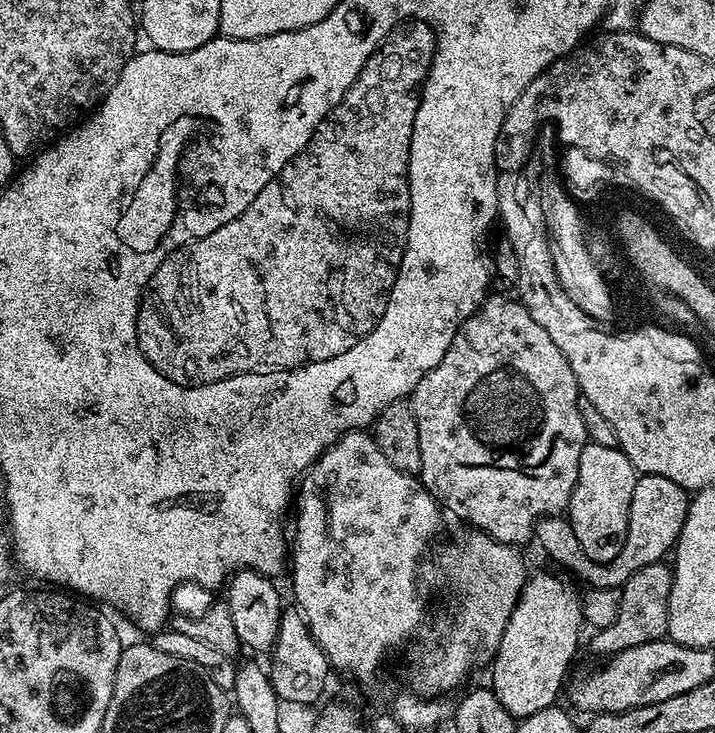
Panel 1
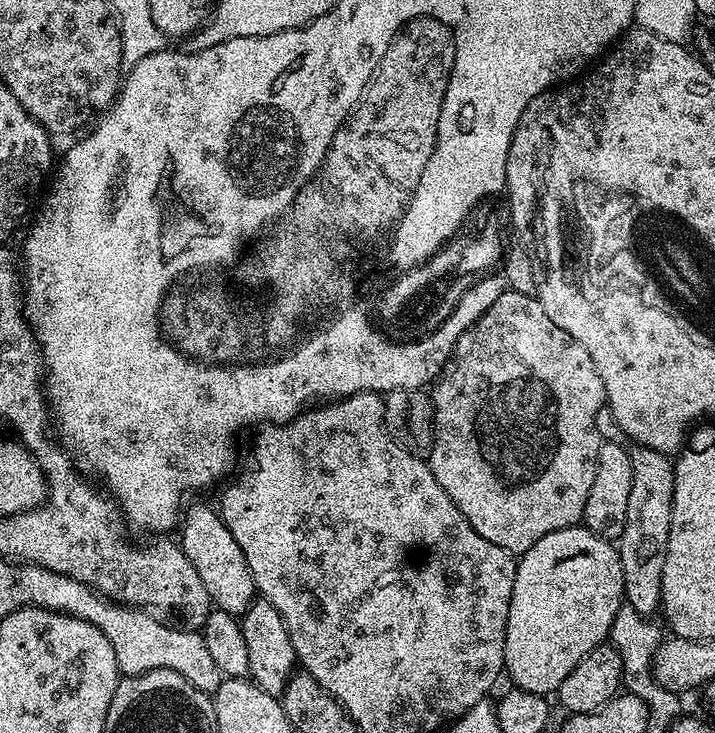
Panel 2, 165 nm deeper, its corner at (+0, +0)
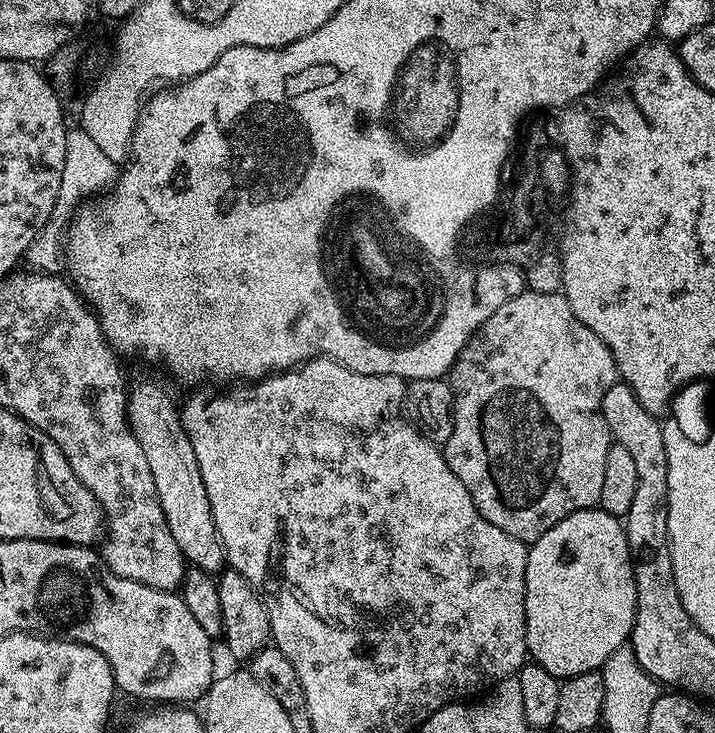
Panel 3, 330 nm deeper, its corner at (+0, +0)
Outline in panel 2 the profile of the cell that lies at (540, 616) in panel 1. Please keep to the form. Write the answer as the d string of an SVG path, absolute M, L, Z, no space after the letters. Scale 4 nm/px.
M583 526L554 530L546 538L538 538L530 550L519 553L516 561L514 590L510 594L510 614L506 618L506 650L504 672L517 688L530 694L547 697L562 686L566 674L609 639L614 622L624 599L624 571L620 553L613 541L594 534Z

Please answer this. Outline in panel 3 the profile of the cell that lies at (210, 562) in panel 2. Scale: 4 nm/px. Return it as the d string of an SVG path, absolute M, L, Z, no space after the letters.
M140 380L131 385L128 394L128 425L132 428L134 438L138 438L138 446L146 453L146 463L150 465L150 474L154 478L154 490L158 490L158 502L162 502L162 510L166 514L166 526L170 526L170 535L182 550L185 561L191 567L201 568L213 574L225 567L226 557L220 541L218 530L214 526L214 514L210 514L210 498L206 494L206 486L202 483L202 470L198 470L198 457L194 455L194 446L190 446L190 438L180 420L181 409L178 400L160 380Z

